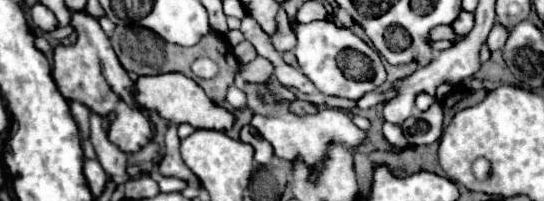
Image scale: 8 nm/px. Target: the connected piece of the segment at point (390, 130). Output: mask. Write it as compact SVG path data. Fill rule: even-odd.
M385 123L385 125L383 125L383 133L385 133L387 141L389 141L397 151L403 151L403 149L409 147L407 139L403 139L403 133L401 133L401 129L399 129L397 125L393 125L393 123Z

